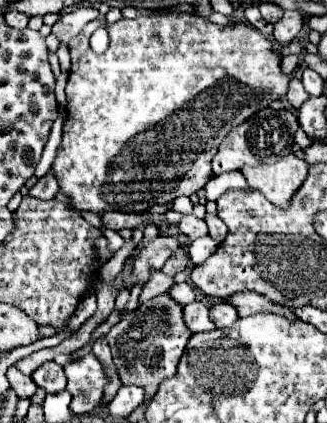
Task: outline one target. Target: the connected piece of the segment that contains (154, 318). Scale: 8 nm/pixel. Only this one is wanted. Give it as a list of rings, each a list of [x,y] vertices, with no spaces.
[[[169,294],[155,296],[141,304],[137,310],[123,314],[119,324],[115,324],[107,334],[121,382],[143,386],[145,398],[153,398],[157,386],[177,372],[179,358],[191,334],[193,332],[187,330],[187,324],[183,322],[183,306],[177,304]]]

